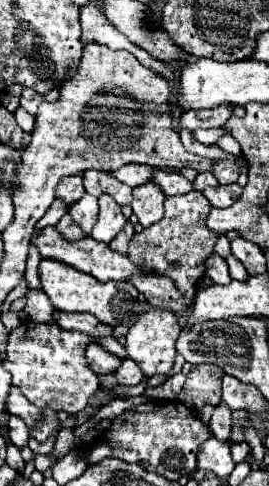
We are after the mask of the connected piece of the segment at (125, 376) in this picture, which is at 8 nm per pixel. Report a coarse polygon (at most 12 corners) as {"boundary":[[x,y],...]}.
{"boundary":[[131,359],[115,371],[119,385],[137,385],[143,373]]}

